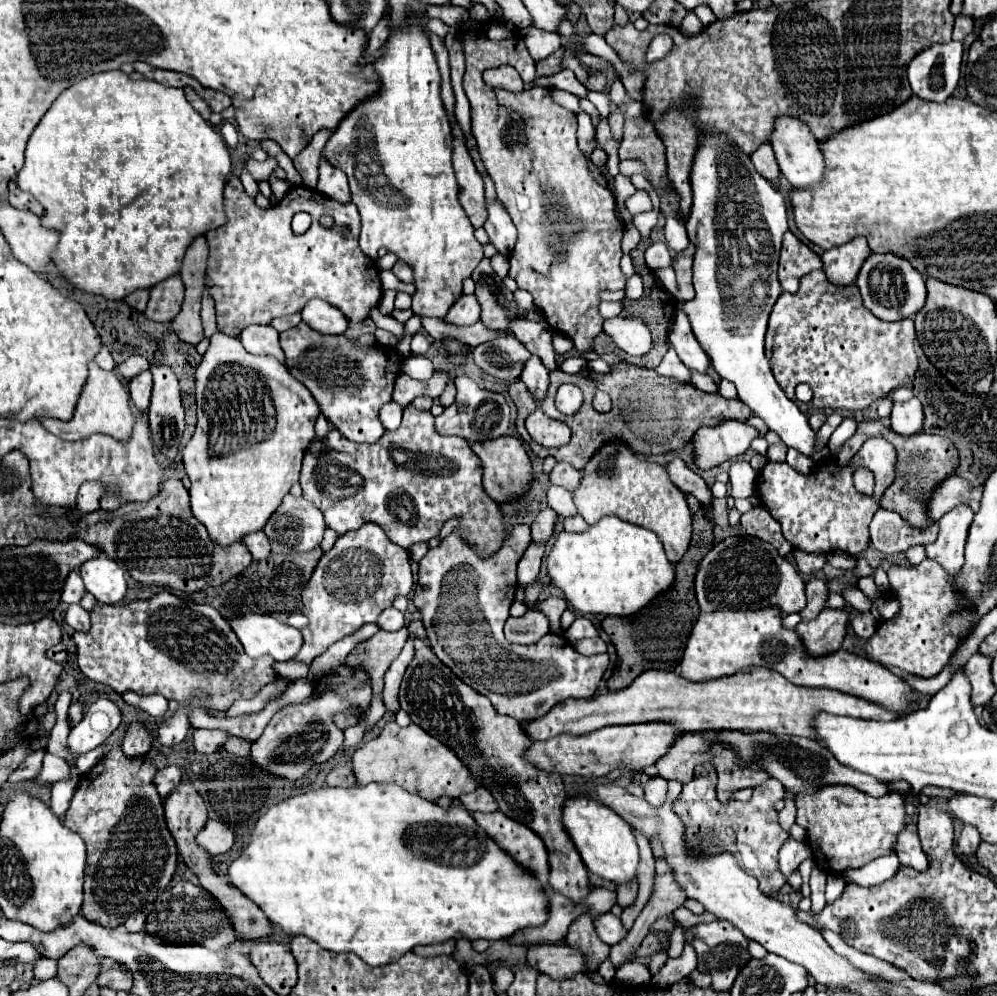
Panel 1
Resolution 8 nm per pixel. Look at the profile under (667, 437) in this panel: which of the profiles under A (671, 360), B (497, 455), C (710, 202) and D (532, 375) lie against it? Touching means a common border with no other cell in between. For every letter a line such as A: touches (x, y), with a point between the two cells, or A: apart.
A: touches (669, 378)
B: touches (522, 441)
C: touches (745, 404)
D: touches (530, 389)

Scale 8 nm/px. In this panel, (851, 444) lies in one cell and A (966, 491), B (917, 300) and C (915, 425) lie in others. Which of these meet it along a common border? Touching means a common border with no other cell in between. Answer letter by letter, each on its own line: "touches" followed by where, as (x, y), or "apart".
A: touches (932, 495)
B: apart
C: touches (904, 435)

